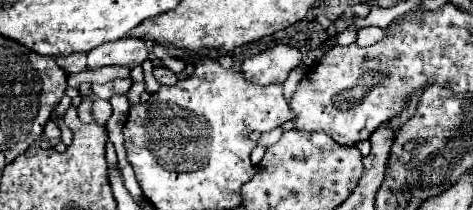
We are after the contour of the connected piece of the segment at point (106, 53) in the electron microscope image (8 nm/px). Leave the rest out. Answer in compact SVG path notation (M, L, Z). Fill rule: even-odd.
M122 38L122 40L114 40L110 44L100 44L98 48L88 52L88 68L96 70L108 64L120 64L120 66L128 66L134 68L138 64L142 64L148 58L148 48L142 40L136 38Z

